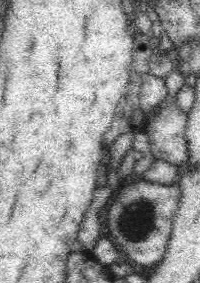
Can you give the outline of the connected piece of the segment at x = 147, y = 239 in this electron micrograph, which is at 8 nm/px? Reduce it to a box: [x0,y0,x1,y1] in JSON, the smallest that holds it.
[106,179,180,266]

